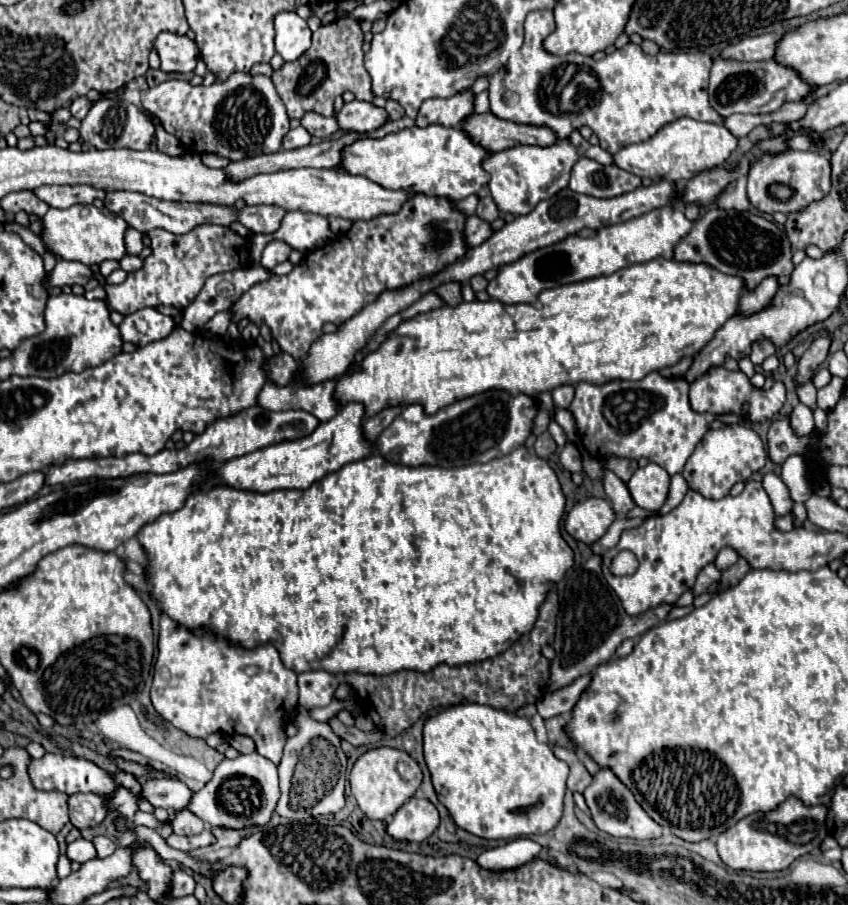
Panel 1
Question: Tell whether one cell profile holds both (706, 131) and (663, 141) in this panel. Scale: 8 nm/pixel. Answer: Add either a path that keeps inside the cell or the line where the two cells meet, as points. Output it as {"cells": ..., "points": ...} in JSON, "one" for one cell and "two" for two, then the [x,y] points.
{"cells":"one","points":[[685,136]]}

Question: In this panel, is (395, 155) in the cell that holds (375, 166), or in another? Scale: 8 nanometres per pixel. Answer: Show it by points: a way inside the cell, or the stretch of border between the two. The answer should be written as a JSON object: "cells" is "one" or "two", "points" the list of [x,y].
{"cells":"one","points":[[386,163]]}

